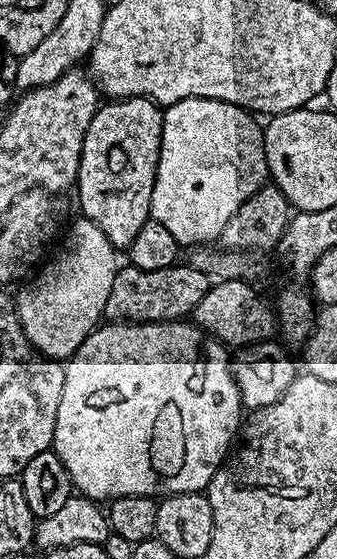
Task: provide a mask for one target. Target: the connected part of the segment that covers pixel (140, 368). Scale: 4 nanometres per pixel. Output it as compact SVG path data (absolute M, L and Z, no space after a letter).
M107 321L95 328L89 337L65 363L65 389L61 389L61 405L57 405L57 425L53 450L61 457L69 473L74 490L78 494L96 501L120 499L126 495L150 495L166 497L197 491L206 492L217 469L222 467L236 442L241 430L241 404L239 390L231 372L229 351L218 339L208 337L201 328L191 321L174 323L129 323L126 321Z

